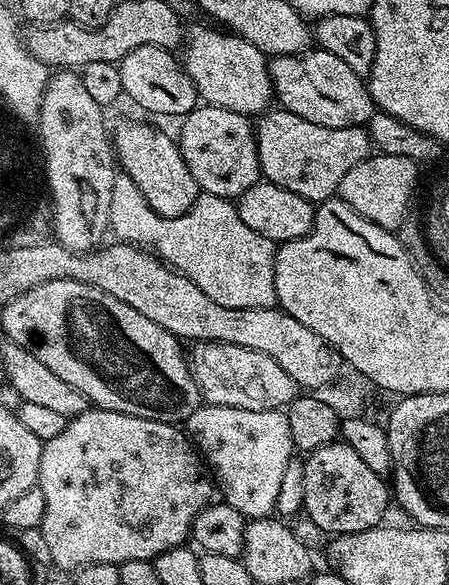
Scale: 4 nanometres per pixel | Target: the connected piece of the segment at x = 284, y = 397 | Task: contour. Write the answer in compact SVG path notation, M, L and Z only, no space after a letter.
M197 341L187 355L188 367L207 405L250 409L251 412L283 411L298 396L294 376L290 376L270 356L225 342Z

